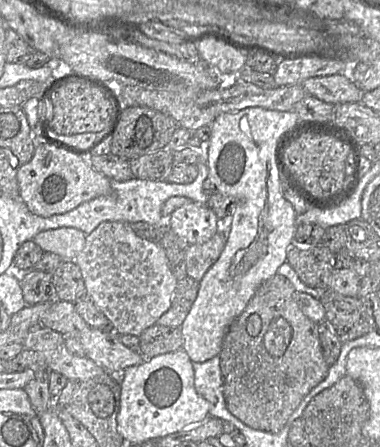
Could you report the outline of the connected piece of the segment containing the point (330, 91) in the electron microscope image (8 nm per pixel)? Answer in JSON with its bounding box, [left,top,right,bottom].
[302,73,363,104]

